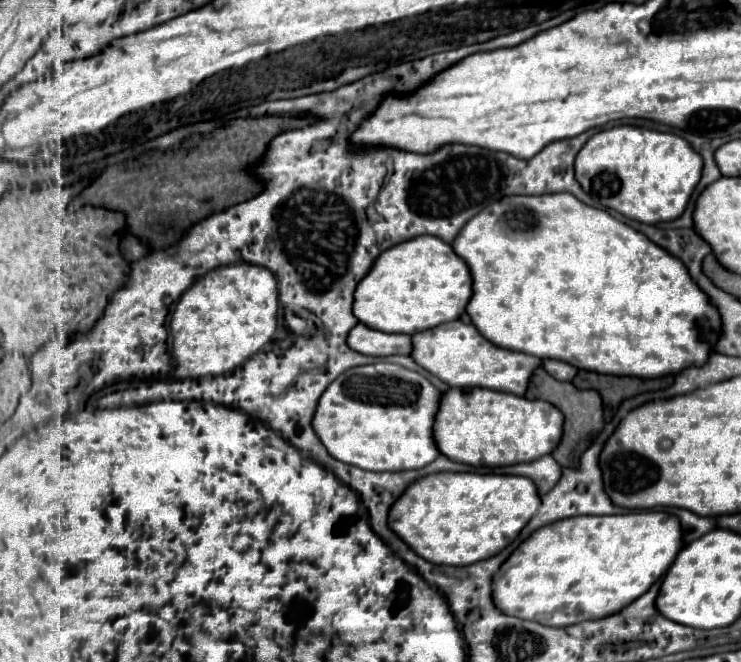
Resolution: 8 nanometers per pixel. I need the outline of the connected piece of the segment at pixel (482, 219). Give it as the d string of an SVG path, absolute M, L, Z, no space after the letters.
M568 192L546 194L546 196L508 196L508 198L502 198L500 202L492 202L492 206L486 206L480 214L476 214L476 218L472 218L464 226L464 230L456 236L456 242L452 242L452 248L458 256L466 260L472 272L473 294L466 306L466 312L470 314L472 324L484 334L484 338L508 350L532 354L538 358L562 360L580 370L590 370L598 374L662 378L668 374L680 374L682 370L690 366L696 366L696 368L704 366L704 362L710 356L710 350L716 346L716 342L722 336L722 318L720 318L718 308L710 302L708 294L700 290L700 286L696 286L688 270L684 270L684 264L674 254L670 254L668 250L648 240L642 232L626 226L624 222L618 222L606 210L586 206L584 202L580 202L576 196Z

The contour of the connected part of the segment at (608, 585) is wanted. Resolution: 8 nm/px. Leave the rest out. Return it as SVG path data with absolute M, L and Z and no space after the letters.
M630 512L618 516L588 516L566 518L536 530L524 540L500 566L494 578L494 602L510 616L534 620L544 626L572 626L586 620L604 618L620 612L628 602L640 598L648 588L658 582L684 546L684 530L680 520L668 512Z

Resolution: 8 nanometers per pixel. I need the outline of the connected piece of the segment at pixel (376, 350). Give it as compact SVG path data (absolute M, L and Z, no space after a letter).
M358 324L348 334L348 346L366 356L392 356L392 354L412 354L410 334L386 334L372 330L366 324Z

